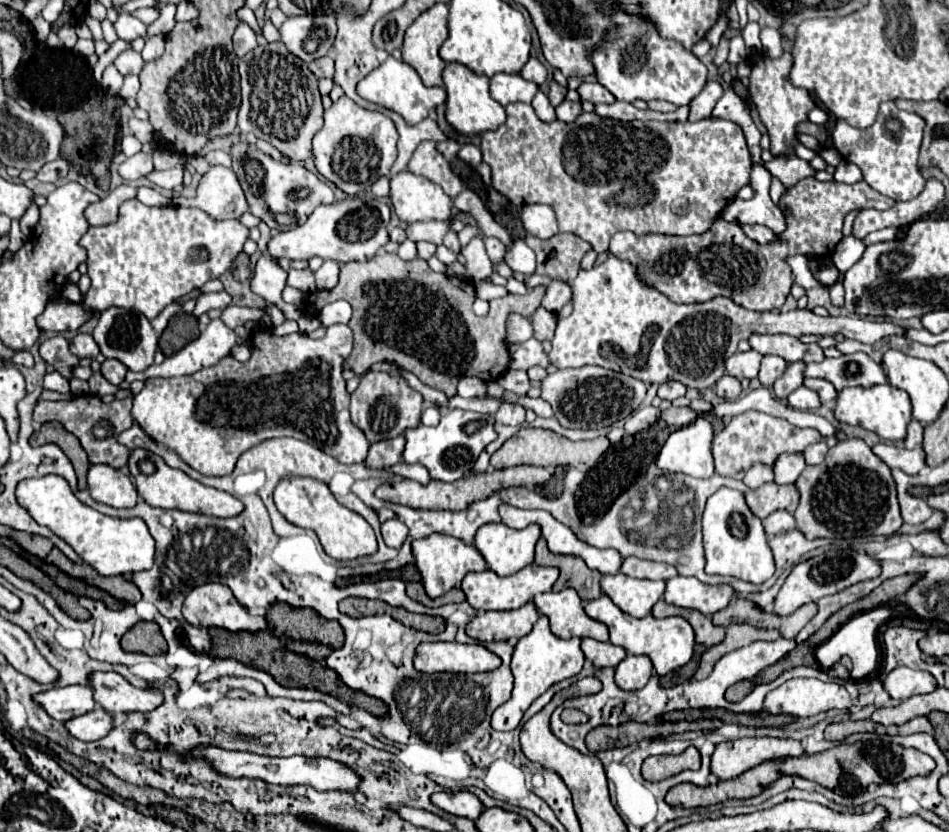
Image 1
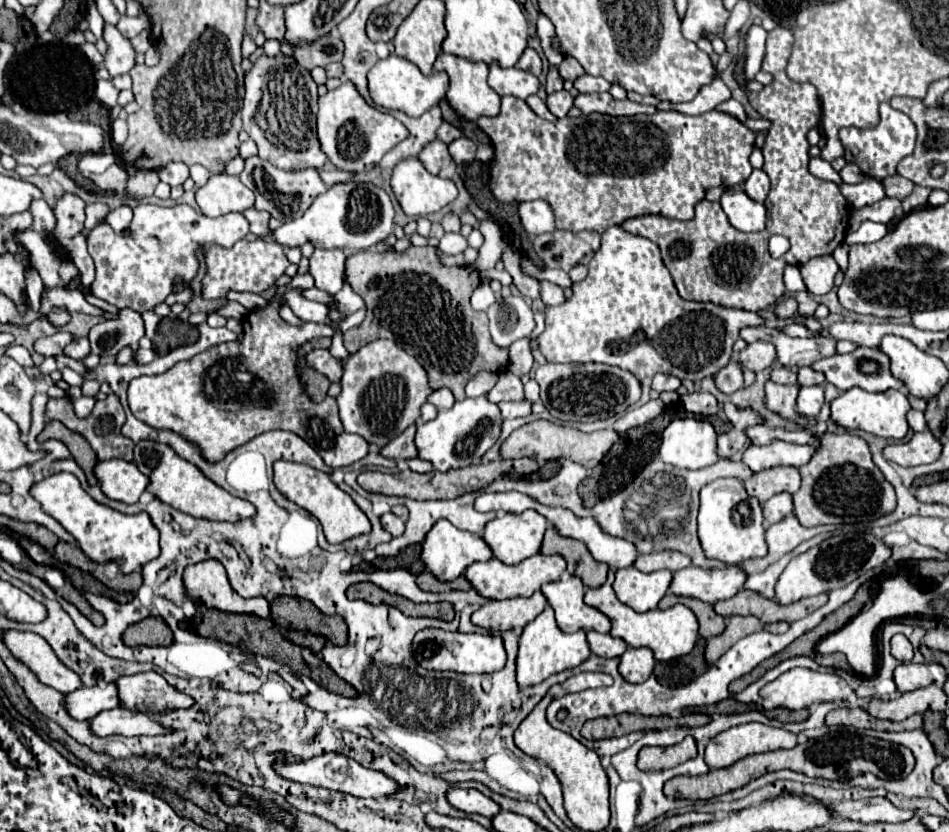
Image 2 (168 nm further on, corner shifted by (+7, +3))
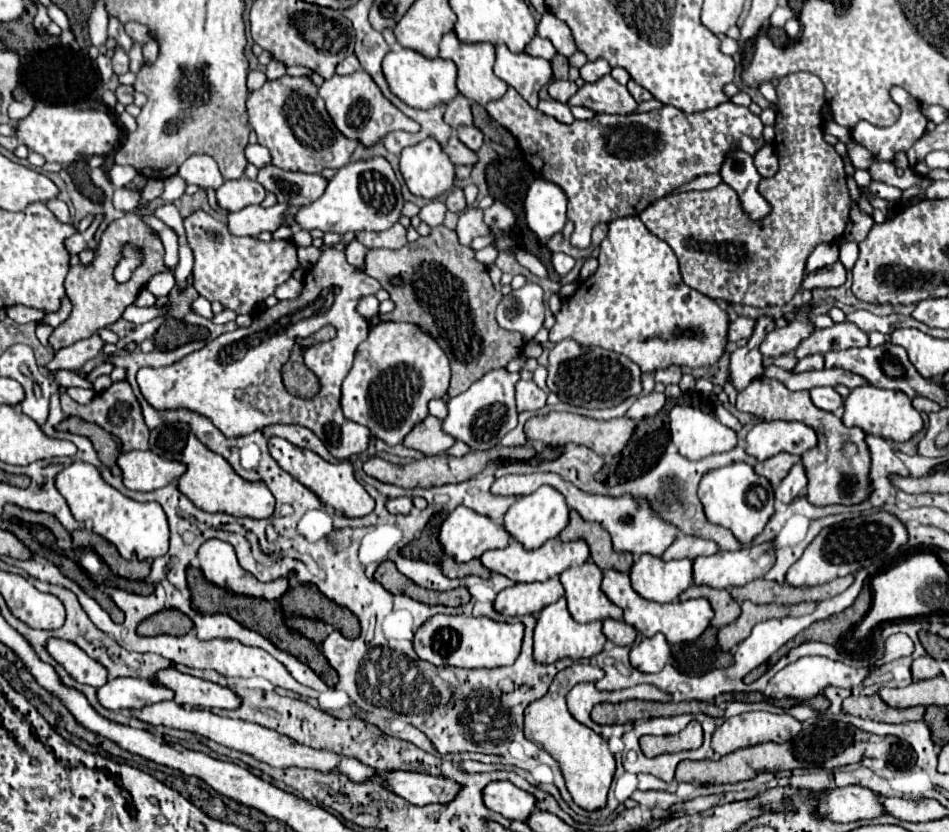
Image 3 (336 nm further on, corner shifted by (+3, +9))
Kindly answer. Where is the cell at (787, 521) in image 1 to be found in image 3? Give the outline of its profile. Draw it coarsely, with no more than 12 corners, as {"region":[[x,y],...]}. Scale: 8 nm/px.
{"region":[[796,463],[776,487],[776,501],[804,495],[808,479]]}

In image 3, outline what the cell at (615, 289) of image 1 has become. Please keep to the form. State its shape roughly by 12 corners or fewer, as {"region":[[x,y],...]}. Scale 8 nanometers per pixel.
{"region":[[638,215],[610,223],[598,271],[550,341],[644,373],[714,365],[728,315],[682,281]]}

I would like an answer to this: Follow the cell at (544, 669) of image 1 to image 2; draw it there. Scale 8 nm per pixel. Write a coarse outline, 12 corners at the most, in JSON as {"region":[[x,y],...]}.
{"region":[[552,607],[518,641],[520,689],[578,667],[590,655],[586,633],[564,633]]}

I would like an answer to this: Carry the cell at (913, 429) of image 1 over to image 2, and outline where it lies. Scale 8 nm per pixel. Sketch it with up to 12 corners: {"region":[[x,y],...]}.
{"region":[[908,411],[908,425],[914,433],[926,431],[924,413]]}

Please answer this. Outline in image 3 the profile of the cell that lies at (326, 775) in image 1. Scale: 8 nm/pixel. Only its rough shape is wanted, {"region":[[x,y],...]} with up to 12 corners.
{"region":[[410,771],[384,773],[384,785],[414,805],[448,803],[452,779]]}

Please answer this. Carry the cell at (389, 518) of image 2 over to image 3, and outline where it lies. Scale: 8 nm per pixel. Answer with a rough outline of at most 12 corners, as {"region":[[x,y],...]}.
{"region":[[410,497],[388,499],[390,513],[408,515],[412,509]]}

